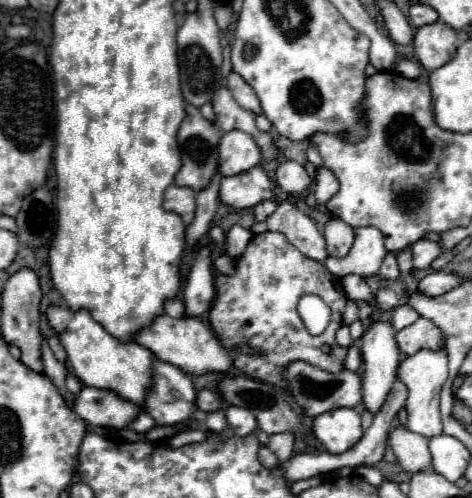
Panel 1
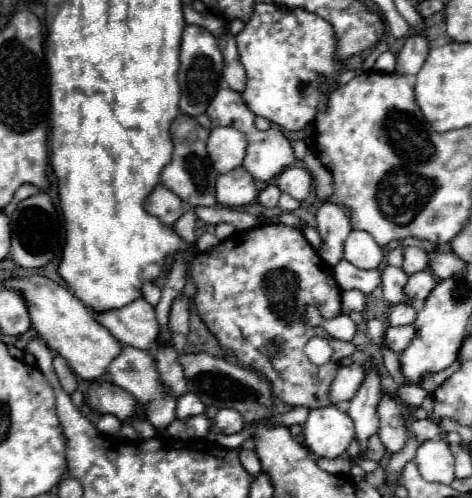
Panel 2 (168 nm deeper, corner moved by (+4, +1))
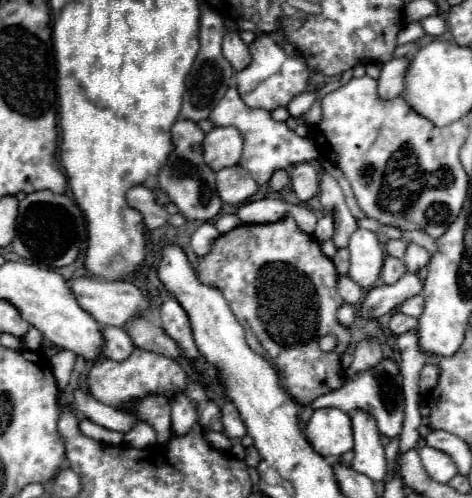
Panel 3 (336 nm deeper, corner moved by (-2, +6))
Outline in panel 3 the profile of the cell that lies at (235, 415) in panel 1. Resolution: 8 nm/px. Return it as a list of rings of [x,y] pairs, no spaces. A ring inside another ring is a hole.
[[[230,400],[222,406],[222,424],[224,424],[224,434],[228,438],[242,438],[246,434],[246,426],[244,426],[236,406]]]

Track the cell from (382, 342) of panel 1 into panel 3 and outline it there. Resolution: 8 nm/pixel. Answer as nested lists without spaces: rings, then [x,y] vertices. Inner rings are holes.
[[[354,410],[350,414],[354,426],[354,460],[352,468],[360,474],[366,474],[374,482],[382,482],[388,472],[384,458],[384,446],[380,442],[380,432],[376,420],[366,410]]]

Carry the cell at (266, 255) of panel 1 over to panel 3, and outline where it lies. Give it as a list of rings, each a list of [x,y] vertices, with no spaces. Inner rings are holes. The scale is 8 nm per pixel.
[[[286,216],[272,224],[240,224],[236,230],[218,236],[212,244],[212,250],[196,260],[194,270],[202,284],[212,286],[224,294],[238,322],[243,325],[248,322],[247,344],[256,354],[262,354],[276,368],[280,376],[280,386],[296,402],[308,404],[322,394],[338,390],[346,382],[340,364],[340,354],[350,344],[350,332],[344,326],[340,326],[336,318],[338,308],[344,304],[336,286],[338,282],[336,266],[332,264],[330,258],[324,256],[318,240],[296,226],[294,218]],[[320,334],[336,336],[338,344],[332,352],[322,352],[318,348]]]

